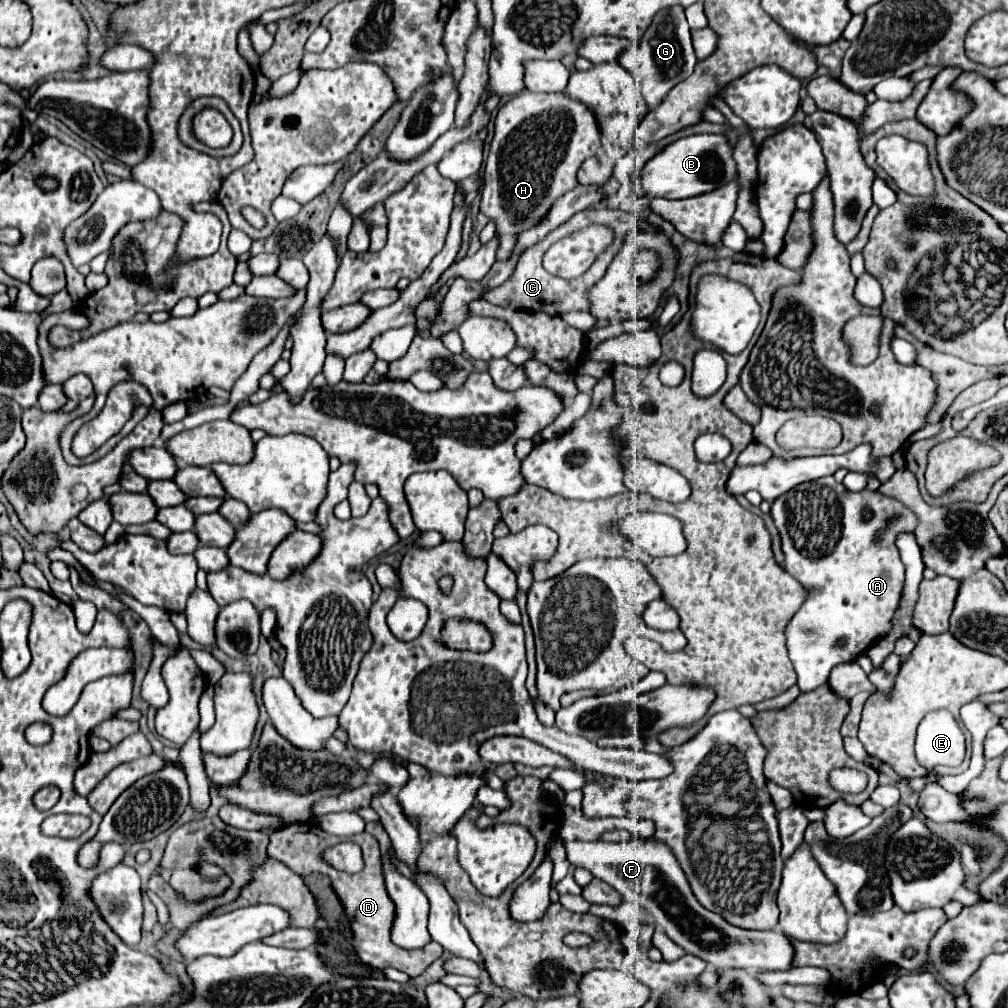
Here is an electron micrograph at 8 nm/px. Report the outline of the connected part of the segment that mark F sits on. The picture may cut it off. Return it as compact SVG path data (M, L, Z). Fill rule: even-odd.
M632 839L632 841L624 841L624 843L610 843L610 841L594 841L594 843L586 843L586 841L572 841L566 843L566 859L572 867L582 867L588 869L596 879L606 881L608 885L612 885L624 901L636 903L638 907L644 907L656 921L656 925L660 925L660 929L674 941L678 943L682 949L686 949L686 953L698 955L700 959L704 959L706 963L714 965L716 969L724 969L724 967L744 967L748 971L786 971L790 969L792 963L792 943L788 941L786 935L776 933L776 931L746 931L740 927L730 925L726 919L722 919L720 915L704 909L698 899L694 897L694 893L690 891L690 885L686 881L686 875L676 859L676 855L672 853L672 849L656 839Z

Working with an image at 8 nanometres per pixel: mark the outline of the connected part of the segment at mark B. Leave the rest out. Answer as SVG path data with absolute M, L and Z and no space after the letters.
M692 135L674 141L656 157L652 157L642 169L642 185L646 197L664 199L688 199L704 195L736 179L738 169L732 159L732 145L724 135Z

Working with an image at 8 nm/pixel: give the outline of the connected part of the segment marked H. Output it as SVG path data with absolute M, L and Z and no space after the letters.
M524 91L498 109L494 127L496 127L494 139L484 169L484 191L480 199L480 213L484 213L490 221L496 223L496 233L500 241L496 249L496 261L508 261L512 257L512 249L516 245L518 235L540 223L554 205L554 201L578 185L576 171L584 163L584 159L596 155L596 151L590 151L590 145L598 143L600 137L592 111L582 103L568 99L566 93Z

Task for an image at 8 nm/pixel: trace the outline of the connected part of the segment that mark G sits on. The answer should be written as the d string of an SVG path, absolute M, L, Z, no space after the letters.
M670 7L656 15L644 37L640 39L638 47L628 47L624 55L620 55L618 61L626 71L632 73L632 77L638 73L642 75L642 97L648 105L648 109L656 109L666 93L676 87L680 81L692 75L696 65L696 55L690 39L690 27L684 17L682 7Z

